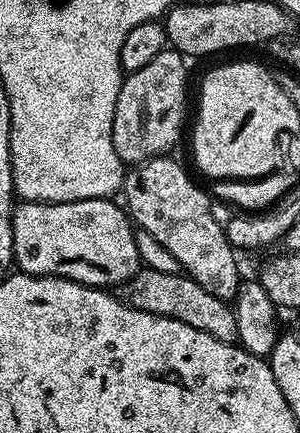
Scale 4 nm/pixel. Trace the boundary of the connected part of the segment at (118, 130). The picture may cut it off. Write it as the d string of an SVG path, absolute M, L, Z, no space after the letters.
M167 48L151 60L151 64L124 75L119 100L115 104L113 117L113 143L115 152L126 164L146 162L149 158L160 158L168 155L169 150L181 138L181 121L185 118L185 85L189 82L189 70L185 67L186 55Z

